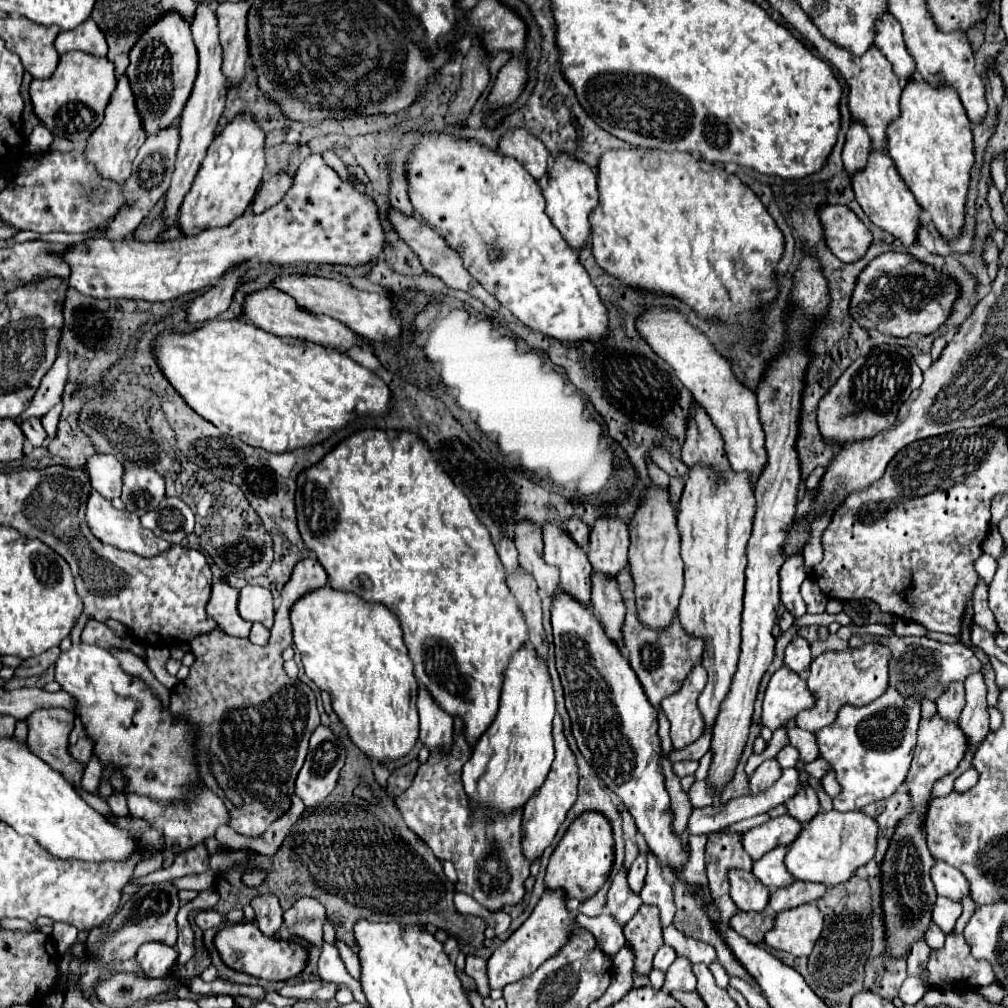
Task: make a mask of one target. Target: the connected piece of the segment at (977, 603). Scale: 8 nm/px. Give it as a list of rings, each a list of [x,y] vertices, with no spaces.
[[[980,580],[976,590],[974,590],[974,598],[972,598],[972,604],[974,604],[974,622],[980,624],[984,630],[990,630],[990,634],[1000,634],[1000,628],[998,624],[994,622],[994,616],[990,614],[988,610],[988,602],[986,602],[986,586],[984,582]]]

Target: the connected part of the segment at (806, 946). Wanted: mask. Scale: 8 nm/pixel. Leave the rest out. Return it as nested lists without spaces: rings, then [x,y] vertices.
[[[802,904],[794,910],[776,914],[772,930],[764,942],[776,950],[790,952],[794,956],[808,956],[822,932],[824,916],[814,904]]]

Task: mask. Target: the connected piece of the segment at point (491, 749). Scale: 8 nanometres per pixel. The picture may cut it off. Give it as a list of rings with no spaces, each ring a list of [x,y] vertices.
[[[522,648],[514,654],[504,670],[504,686],[500,710],[490,728],[480,736],[470,760],[462,768],[464,790],[470,800],[472,814],[480,812],[480,820],[488,822],[514,814],[536,794],[546,782],[554,760],[552,744],[554,690],[548,668],[532,648]]]

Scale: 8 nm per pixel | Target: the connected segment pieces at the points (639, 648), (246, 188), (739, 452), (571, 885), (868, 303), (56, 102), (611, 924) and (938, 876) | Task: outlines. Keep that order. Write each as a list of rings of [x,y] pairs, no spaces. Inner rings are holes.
[[[622,570],[622,574],[618,574],[618,588],[622,592],[624,604],[626,604],[626,622],[624,622],[624,646],[626,646],[626,656],[630,666],[634,668],[650,704],[660,710],[660,702],[662,698],[674,694],[676,690],[680,690],[682,682],[686,680],[686,676],[690,674],[690,670],[694,668],[694,662],[700,662],[702,656],[702,640],[698,638],[690,638],[678,618],[674,618],[674,624],[670,626],[670,630],[658,634],[656,630],[644,628],[638,618],[636,618],[636,606],[634,606],[634,582],[630,578],[628,570]]]
[[[234,118],[210,144],[196,180],[180,206],[178,228],[182,236],[200,234],[208,226],[228,226],[252,204],[264,172],[264,132],[252,118]]]
[[[650,310],[644,312],[636,322],[638,334],[650,344],[650,348],[666,360],[680,382],[692,390],[698,404],[704,406],[708,416],[712,418],[714,426],[718,426],[724,452],[734,472],[748,472],[752,480],[758,480],[762,470],[766,468],[766,448],[764,448],[764,432],[758,420],[758,404],[756,394],[736,382],[730,364],[718,356],[710,340],[694,326],[686,322],[686,318],[674,310]]]
[[[584,810],[568,826],[566,834],[562,836],[554,854],[550,856],[544,882],[552,890],[562,888],[568,894],[568,898],[586,900],[604,886],[606,878],[610,876],[612,864],[614,864],[614,836],[610,820],[598,810]]]
[[[886,252],[872,258],[858,276],[850,300],[850,314],[854,320],[860,320],[862,326],[872,324],[878,332],[888,336],[932,334],[946,320],[956,298],[958,286],[944,274],[934,272],[932,266],[924,266],[908,254]]]
[[[68,52],[60,56],[56,72],[48,80],[32,80],[30,98],[38,120],[54,134],[72,142],[86,142],[102,124],[104,110],[114,94],[114,64],[108,58],[94,58],[86,52]]]
[[[604,912],[604,914],[596,916],[596,918],[588,918],[584,914],[578,914],[576,918],[578,918],[576,920],[578,926],[582,926],[582,928],[586,928],[586,930],[590,930],[594,934],[600,950],[606,956],[614,958],[618,954],[618,950],[626,944],[624,934],[622,934],[622,926],[610,914]]]
[[[936,862],[936,866],[932,868],[932,882],[938,896],[946,896],[952,902],[970,898],[970,882],[960,870],[948,866],[946,862]]]

